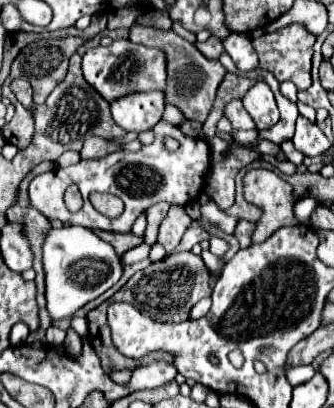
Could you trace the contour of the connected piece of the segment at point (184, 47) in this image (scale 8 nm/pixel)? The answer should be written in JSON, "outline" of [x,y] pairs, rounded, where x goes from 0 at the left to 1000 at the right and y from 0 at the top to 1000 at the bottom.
{"outline":[[[404,56],[398,66],[386,66],[386,96],[398,105],[476,115],[476,120],[500,125],[500,150],[506,150],[500,154],[500,179],[506,179],[506,194],[500,194],[494,248],[512,252],[512,257],[530,257],[554,277],[560,292],[614,301],[614,292],[620,292],[620,282],[626,282],[626,272],[638,262],[650,213],[668,199],[680,169],[656,150],[632,150],[614,135],[602,135],[578,105],[554,100],[548,91],[536,91],[518,71],[488,76],[488,71],[470,71],[470,66],[434,66],[434,61]]]}

